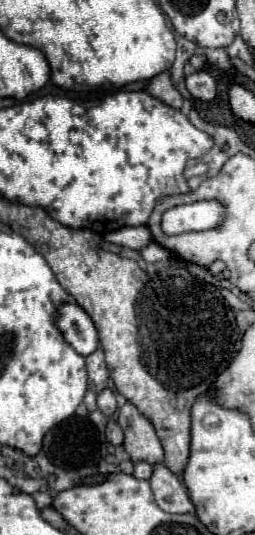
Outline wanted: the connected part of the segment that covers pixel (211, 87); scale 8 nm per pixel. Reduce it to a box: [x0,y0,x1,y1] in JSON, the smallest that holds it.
[185,70,217,100]

